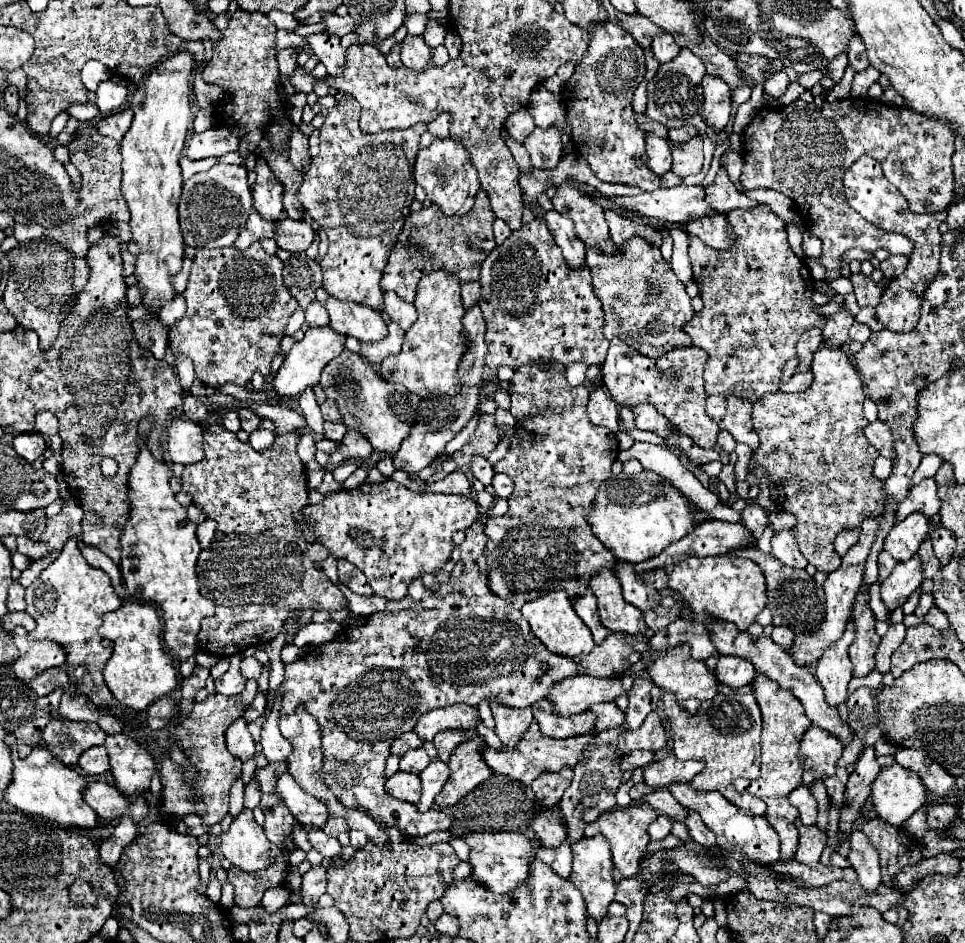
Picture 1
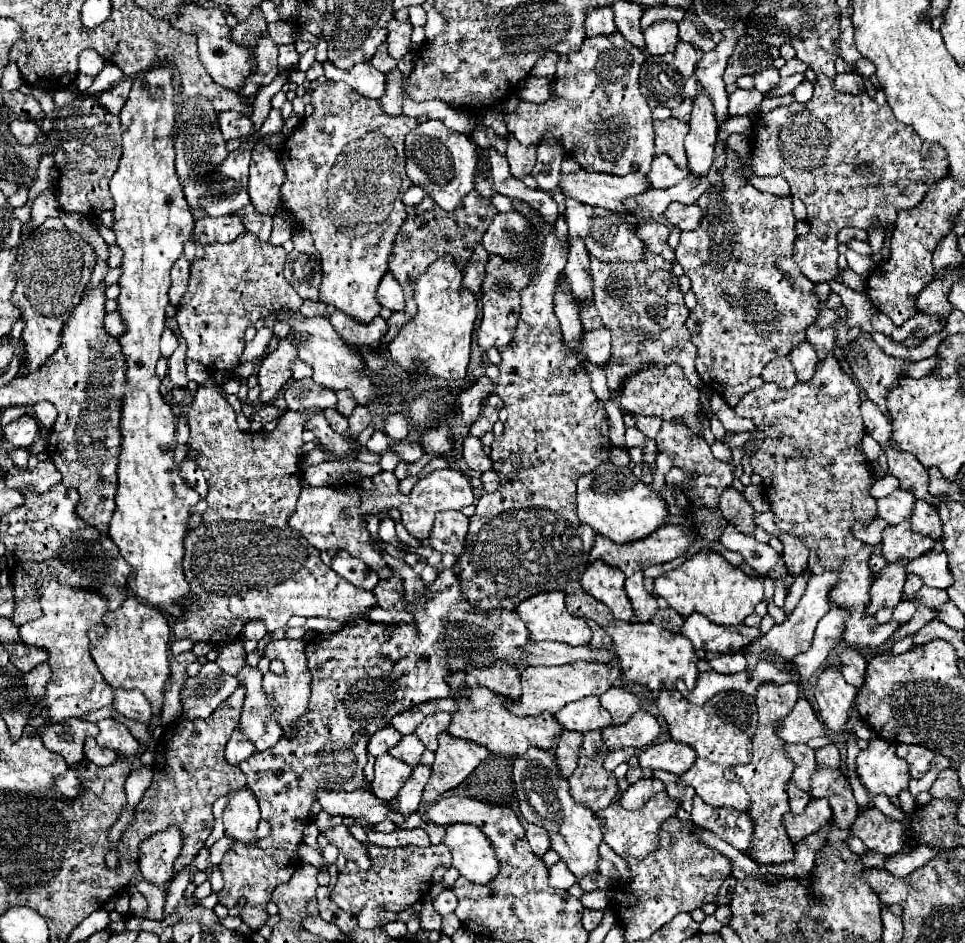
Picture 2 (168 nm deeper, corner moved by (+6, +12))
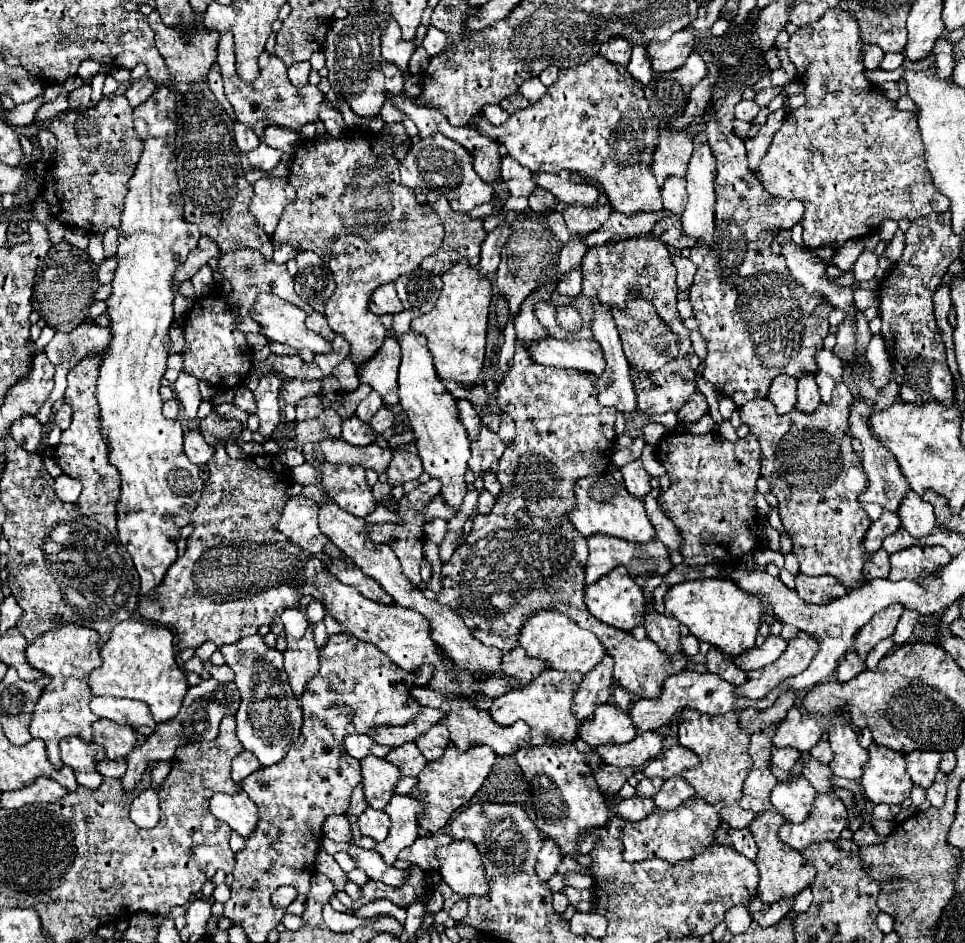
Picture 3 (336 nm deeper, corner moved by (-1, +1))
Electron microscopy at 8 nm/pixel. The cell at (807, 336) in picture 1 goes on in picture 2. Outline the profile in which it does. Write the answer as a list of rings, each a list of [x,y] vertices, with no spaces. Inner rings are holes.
[[[802,342],[800,346],[796,346],[796,348],[790,352],[790,360],[792,360],[792,364],[794,364],[798,382],[808,382],[808,380],[814,376],[818,358],[816,358],[814,348],[812,348],[808,342]]]

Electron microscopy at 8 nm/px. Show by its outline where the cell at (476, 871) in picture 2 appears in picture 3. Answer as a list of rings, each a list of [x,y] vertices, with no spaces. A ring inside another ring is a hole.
[[[451,841],[449,845],[437,849],[437,859],[441,863],[439,871],[443,881],[461,897],[489,893],[489,881],[481,855],[471,841]]]

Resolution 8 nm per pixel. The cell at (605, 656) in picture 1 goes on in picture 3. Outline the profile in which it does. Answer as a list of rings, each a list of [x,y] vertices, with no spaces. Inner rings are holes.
[[[515,647],[513,651],[507,651],[503,655],[503,661],[501,661],[501,667],[507,675],[515,677],[517,681],[531,681],[533,677],[537,677],[537,673],[545,671],[547,663],[543,659],[537,659],[537,657],[529,657],[525,653],[525,649],[521,647]]]

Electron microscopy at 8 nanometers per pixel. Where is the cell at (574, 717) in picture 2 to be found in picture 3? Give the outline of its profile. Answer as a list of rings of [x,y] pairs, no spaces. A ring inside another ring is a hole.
[[[611,703],[597,705],[593,717],[585,719],[577,731],[579,739],[585,741],[589,747],[623,745],[637,735],[633,723],[629,721],[629,715]]]

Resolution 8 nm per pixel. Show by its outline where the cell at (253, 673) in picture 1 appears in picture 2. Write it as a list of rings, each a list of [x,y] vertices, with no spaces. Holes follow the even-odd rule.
[[[240,640],[224,644],[224,648],[218,652],[216,664],[226,672],[236,676],[238,670],[246,664],[246,652],[244,652],[244,644]]]

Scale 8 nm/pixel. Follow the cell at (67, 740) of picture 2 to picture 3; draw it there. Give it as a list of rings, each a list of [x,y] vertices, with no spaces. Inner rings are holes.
[[[65,737],[61,741],[61,761],[75,771],[77,783],[97,789],[103,777],[97,773],[95,763],[105,757],[105,749],[97,743],[85,743],[79,737]]]

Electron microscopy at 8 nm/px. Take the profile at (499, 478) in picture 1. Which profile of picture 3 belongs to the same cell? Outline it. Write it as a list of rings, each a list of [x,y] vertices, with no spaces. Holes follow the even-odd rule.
[[[483,489],[483,491],[481,491],[481,495],[479,495],[477,513],[491,513],[493,505],[495,505],[495,497],[493,497],[491,493],[487,493],[487,489]]]

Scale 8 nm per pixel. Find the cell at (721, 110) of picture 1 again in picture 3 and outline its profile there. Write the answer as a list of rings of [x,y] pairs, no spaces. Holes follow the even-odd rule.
[[[709,143],[695,147],[687,167],[687,193],[689,203],[681,215],[683,229],[689,237],[713,243],[713,205],[715,205],[715,173],[717,161]]]

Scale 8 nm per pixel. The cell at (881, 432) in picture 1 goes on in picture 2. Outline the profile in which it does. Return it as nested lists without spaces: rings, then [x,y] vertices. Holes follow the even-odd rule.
[[[888,444],[884,448],[884,454],[888,458],[890,474],[898,478],[900,488],[902,490],[910,490],[912,494],[916,494],[918,500],[926,500],[936,508],[938,506],[938,498],[934,498],[928,492],[928,474],[926,474],[928,470],[914,458],[914,454],[898,452],[892,444]]]

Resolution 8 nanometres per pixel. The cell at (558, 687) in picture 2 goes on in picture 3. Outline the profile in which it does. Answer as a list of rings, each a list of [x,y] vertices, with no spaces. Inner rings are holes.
[[[555,669],[543,671],[529,685],[513,689],[513,691],[497,697],[493,701],[489,713],[495,719],[495,723],[501,723],[501,725],[513,725],[517,719],[523,719],[531,727],[533,745],[541,745],[545,741],[557,741],[557,743],[575,741],[579,723],[571,711],[571,705],[573,705],[573,697],[575,697],[581,681],[583,681],[583,675],[577,671],[573,671],[573,673],[555,671]]]

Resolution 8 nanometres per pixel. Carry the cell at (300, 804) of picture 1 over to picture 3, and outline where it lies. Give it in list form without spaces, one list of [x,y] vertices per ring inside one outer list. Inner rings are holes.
[[[367,807],[359,819],[357,819],[357,827],[361,831],[361,835],[365,837],[371,837],[375,841],[383,841],[389,833],[389,827],[391,827],[391,819],[385,811],[377,811],[373,807]]]

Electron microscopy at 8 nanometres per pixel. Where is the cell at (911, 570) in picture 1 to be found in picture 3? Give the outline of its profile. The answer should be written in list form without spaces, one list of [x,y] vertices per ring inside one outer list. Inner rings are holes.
[[[893,603],[887,609],[883,609],[877,615],[873,615],[867,625],[863,625],[861,633],[857,633],[857,639],[855,639],[855,649],[857,649],[857,653],[861,653],[861,657],[867,657],[867,653],[881,639],[887,639],[889,635],[893,635],[895,625],[897,625],[903,609],[905,607],[901,607],[899,603]]]

